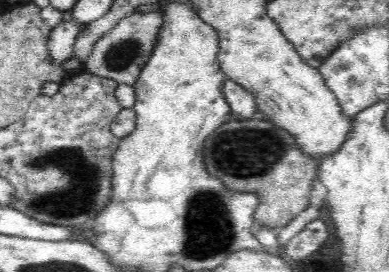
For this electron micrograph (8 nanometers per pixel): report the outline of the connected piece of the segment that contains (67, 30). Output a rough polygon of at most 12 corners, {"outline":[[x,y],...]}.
{"outline":[[75,17],[49,33],[47,52],[57,66],[75,55]]}

